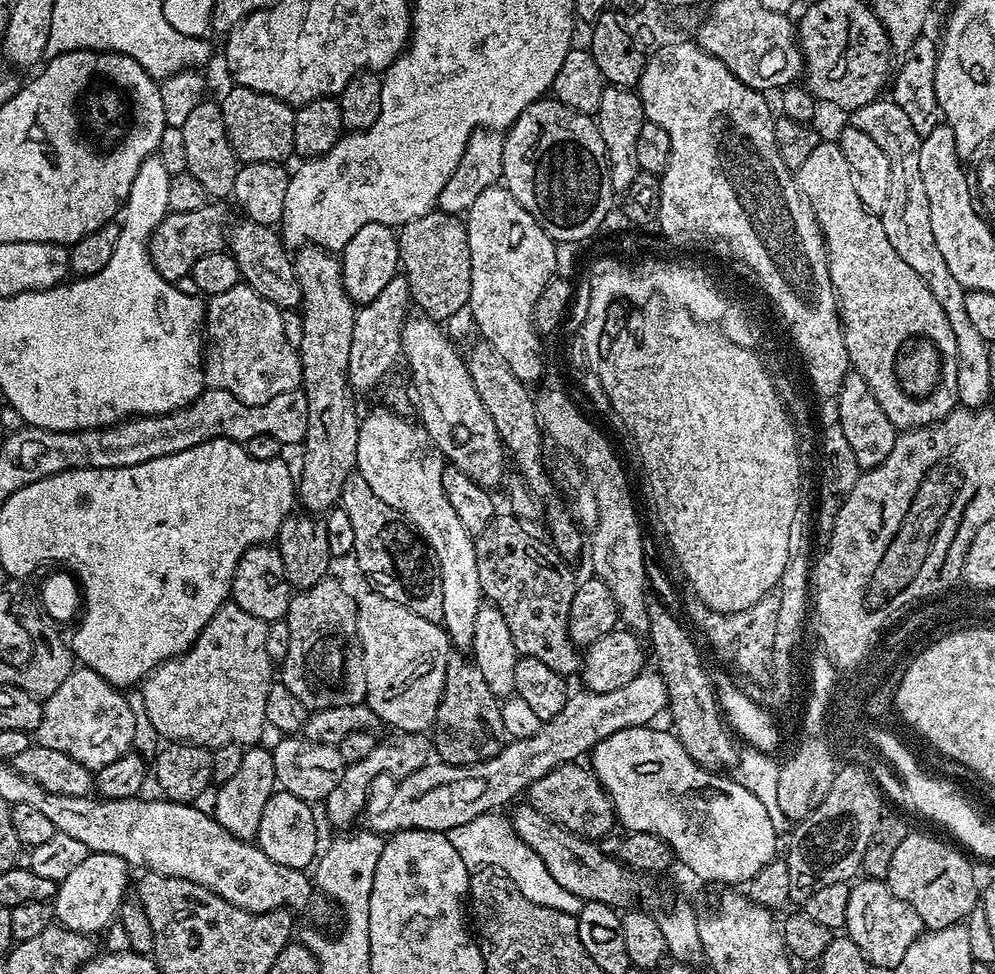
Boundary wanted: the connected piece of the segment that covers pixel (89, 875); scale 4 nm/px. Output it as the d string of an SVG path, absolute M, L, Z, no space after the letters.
M107 850L93 851L80 865L74 866L64 880L59 881L54 898L56 916L60 919L57 921L72 931L87 932L104 928L111 920L113 923L126 900L124 891L128 888L128 871L130 865L121 856Z

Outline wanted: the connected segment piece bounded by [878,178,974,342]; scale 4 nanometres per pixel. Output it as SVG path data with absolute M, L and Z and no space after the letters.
M913 179L906 187L904 194L892 192L886 198L883 210L878 214L882 226L886 230L886 238L890 241L890 246L898 250L898 258L926 282L930 294L938 298L938 306L942 306L942 314L946 314L946 322L950 322L950 330L954 334L956 341L963 339L963 332L974 333L974 326L970 322L970 317L966 314L965 289L959 284L956 278L950 274L950 269L946 266L946 259L942 258L942 253L935 244L934 234L930 228L930 204L926 195L925 183L920 179Z

